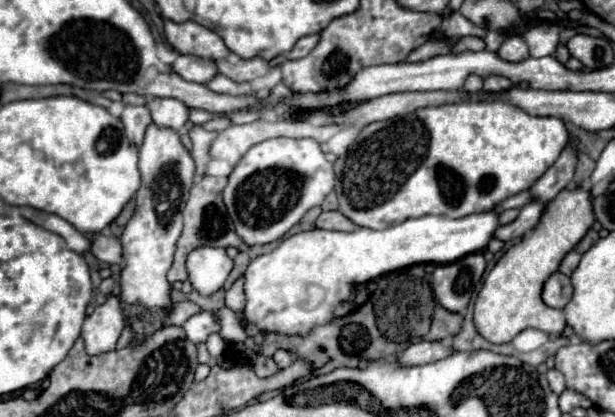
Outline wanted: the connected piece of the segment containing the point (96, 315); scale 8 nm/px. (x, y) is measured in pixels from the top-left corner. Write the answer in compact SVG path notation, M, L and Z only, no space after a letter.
M109 297L103 305L85 319L81 337L85 341L87 355L101 355L117 347L117 339L125 327L125 317L119 311L117 297Z

